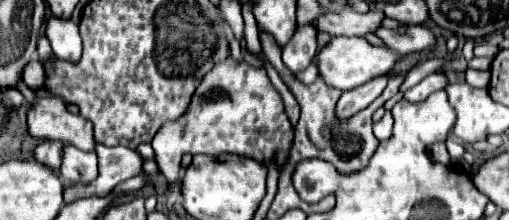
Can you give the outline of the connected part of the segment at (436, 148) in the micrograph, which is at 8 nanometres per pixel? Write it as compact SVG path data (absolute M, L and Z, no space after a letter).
M444 142L434 143L430 147L429 154L431 159L436 162L439 162L446 166L451 164L451 158Z

